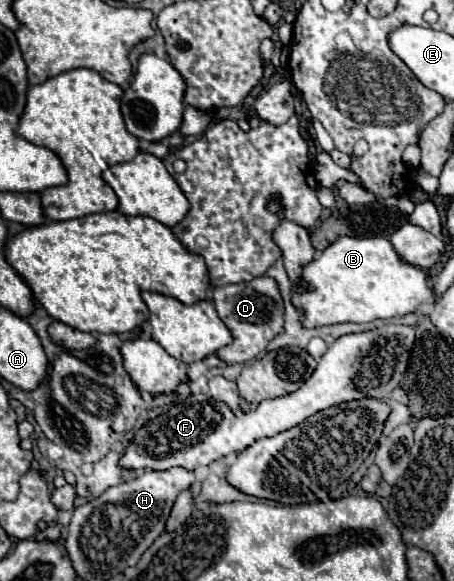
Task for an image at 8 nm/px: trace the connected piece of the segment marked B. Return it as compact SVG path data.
M340 237L304 267L304 281L310 283L314 291L298 287L292 303L302 309L304 325L308 327L370 323L374 319L402 317L414 313L424 303L436 303L428 271L402 261L384 237Z

